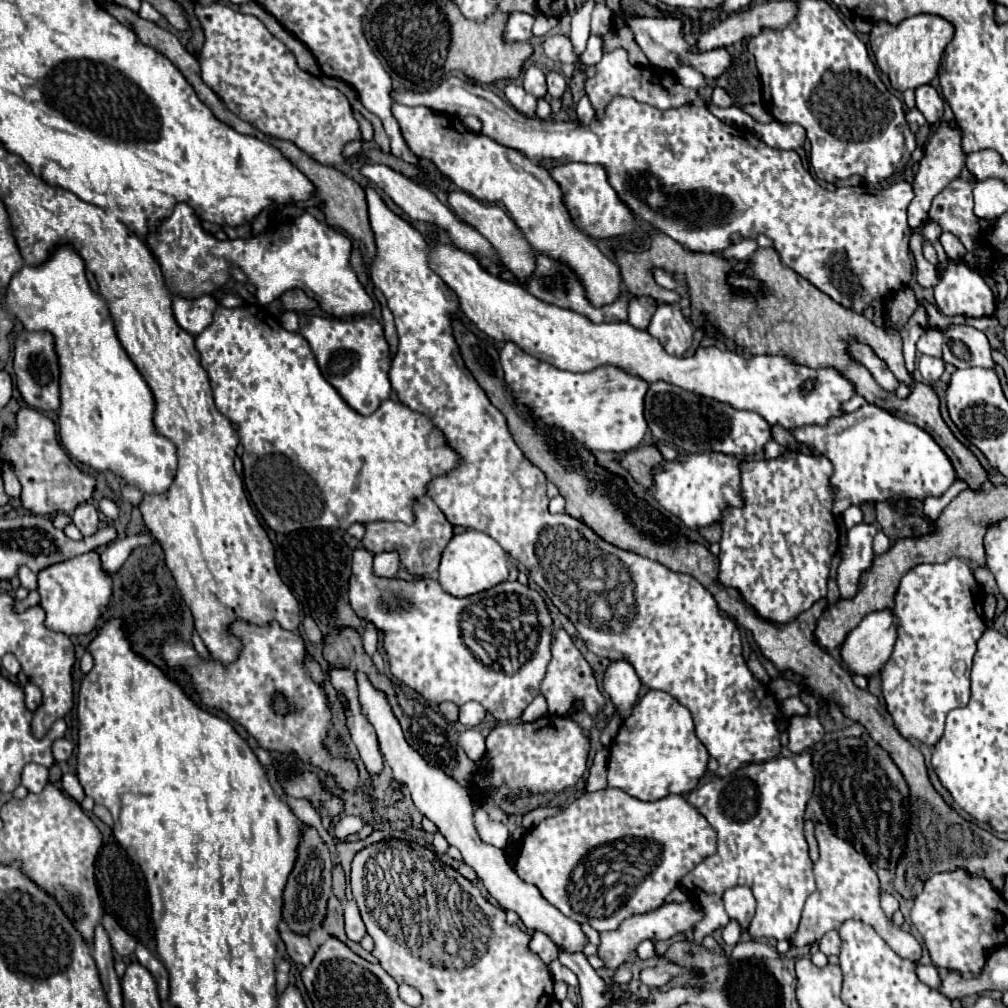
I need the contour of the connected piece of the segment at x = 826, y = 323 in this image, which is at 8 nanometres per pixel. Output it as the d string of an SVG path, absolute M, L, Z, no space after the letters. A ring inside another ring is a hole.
M657 234L651 240L651 250L633 254L633 252L617 252L617 264L621 268L621 276L625 282L625 290L629 290L633 296L651 296L657 302L667 302L667 304L677 304L681 296L677 292L669 292L667 288L661 288L653 280L653 272L649 268L669 268L669 272L677 272L685 284L689 284L689 302L691 302L691 312L697 310L697 316L691 316L693 322L701 318L703 312L711 312L719 324L719 330L735 342L737 350L743 352L745 356L757 356L757 354L771 354L771 356L787 356L795 364L805 364L809 368L837 368L853 386L859 396L863 396L869 404L875 404L893 416L917 424L925 432L941 444L941 450L949 456L957 480L965 480L969 488L983 488L985 482L989 482L987 470L977 462L977 458L967 450L947 428L939 414L939 398L933 392L931 386L917 382L905 368L903 360L903 344L901 336L893 328L883 328L875 326L871 320L867 320L863 314L857 314L849 308L843 308L841 304L833 302L829 296L825 296L821 290L817 290L811 284L811 296L809 296L809 282L805 278L799 278L797 272L791 268L783 266L779 260L779 254L775 248L759 248L749 262L753 264L747 274L759 278L765 282L769 288L767 298L753 298L753 296L737 296L733 290L727 286L725 276L731 270L731 262L719 258L717 254L701 254L701 252L689 252L681 244L677 244L673 238L665 234ZM849 340L857 340L859 344L867 344L873 348L873 352L885 360L887 368L897 376L901 384L909 386L909 396L899 398L895 392L885 392L875 380L873 374L849 356Z

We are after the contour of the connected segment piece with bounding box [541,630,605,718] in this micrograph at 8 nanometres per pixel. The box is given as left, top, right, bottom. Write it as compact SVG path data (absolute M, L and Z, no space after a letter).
M559 630L555 634L551 654L553 654L553 658L549 662L547 676L541 684L541 694L545 696L545 700L549 704L549 714L565 716L575 706L575 702L579 702L581 710L587 712L591 718L595 718L605 708L605 696L597 688L597 682L595 682L595 676L593 676L589 662L581 656L575 642L571 640L571 636L565 630Z

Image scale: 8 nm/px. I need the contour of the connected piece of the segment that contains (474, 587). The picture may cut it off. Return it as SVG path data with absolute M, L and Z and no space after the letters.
M467 530L463 534L457 534L451 538L447 548L443 550L441 566L439 566L439 584L451 596L463 598L463 596L471 596L471 594L489 590L489 588L505 582L507 576L509 576L507 554L491 536L487 536L483 532Z

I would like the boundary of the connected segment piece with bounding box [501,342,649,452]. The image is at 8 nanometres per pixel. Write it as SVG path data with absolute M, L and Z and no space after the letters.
M507 342L501 350L501 366L517 402L527 404L541 424L563 428L589 450L633 450L647 432L643 398L649 384L639 376L625 374L615 366L601 366L591 372L573 374L537 360L513 342Z

